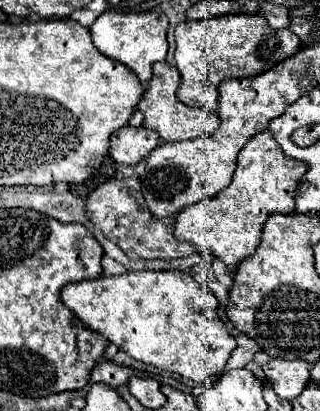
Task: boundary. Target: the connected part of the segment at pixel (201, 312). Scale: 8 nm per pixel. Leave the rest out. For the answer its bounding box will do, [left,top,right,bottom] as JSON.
[62,270,236,383]

